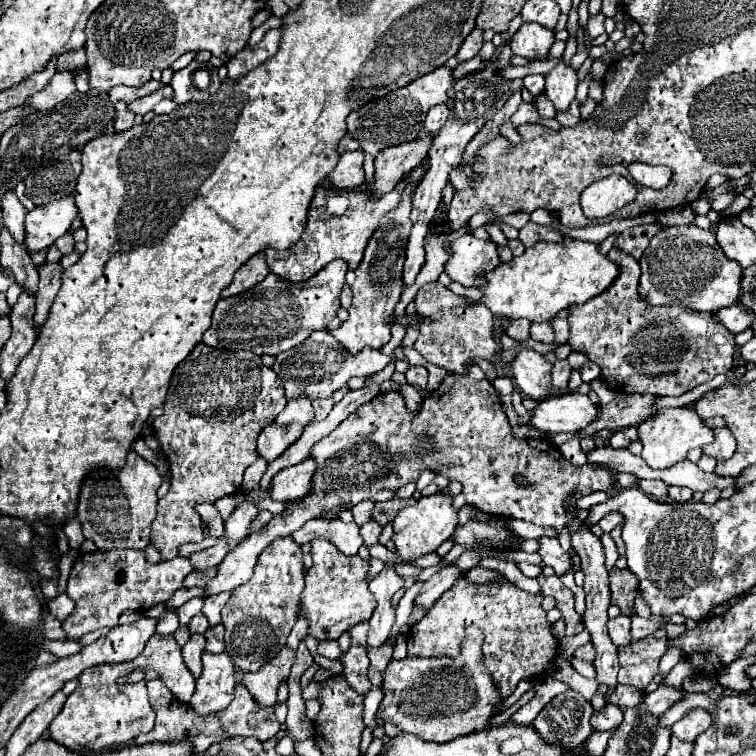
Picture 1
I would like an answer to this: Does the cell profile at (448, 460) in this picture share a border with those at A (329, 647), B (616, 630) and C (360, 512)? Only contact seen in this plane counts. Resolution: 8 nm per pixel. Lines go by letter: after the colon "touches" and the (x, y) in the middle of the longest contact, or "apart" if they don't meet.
A: apart
B: touches (608, 633)
C: touches (359, 503)

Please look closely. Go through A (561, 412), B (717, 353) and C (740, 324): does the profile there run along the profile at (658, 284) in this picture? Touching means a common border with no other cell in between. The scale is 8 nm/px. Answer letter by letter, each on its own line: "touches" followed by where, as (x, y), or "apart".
A: apart
B: touches (664, 305)
C: touches (725, 307)

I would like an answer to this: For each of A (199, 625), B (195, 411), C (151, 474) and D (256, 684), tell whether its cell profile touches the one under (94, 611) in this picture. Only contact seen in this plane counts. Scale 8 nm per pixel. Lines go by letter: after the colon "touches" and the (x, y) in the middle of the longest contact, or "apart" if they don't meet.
A: apart
B: touches (169, 559)
C: touches (120, 549)
D: apart

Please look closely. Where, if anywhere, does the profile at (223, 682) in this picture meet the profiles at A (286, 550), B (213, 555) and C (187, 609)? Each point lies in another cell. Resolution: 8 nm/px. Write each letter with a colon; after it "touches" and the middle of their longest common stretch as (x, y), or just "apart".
A: touches (231, 660)
B: apart
C: apart

